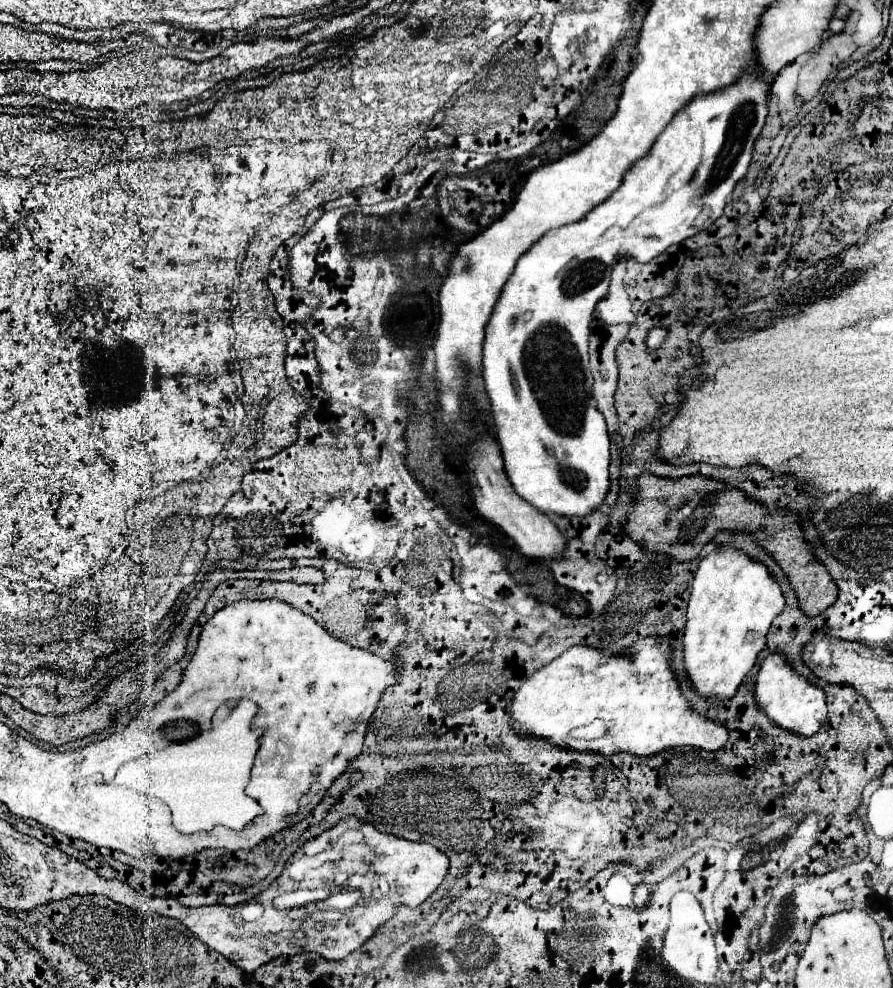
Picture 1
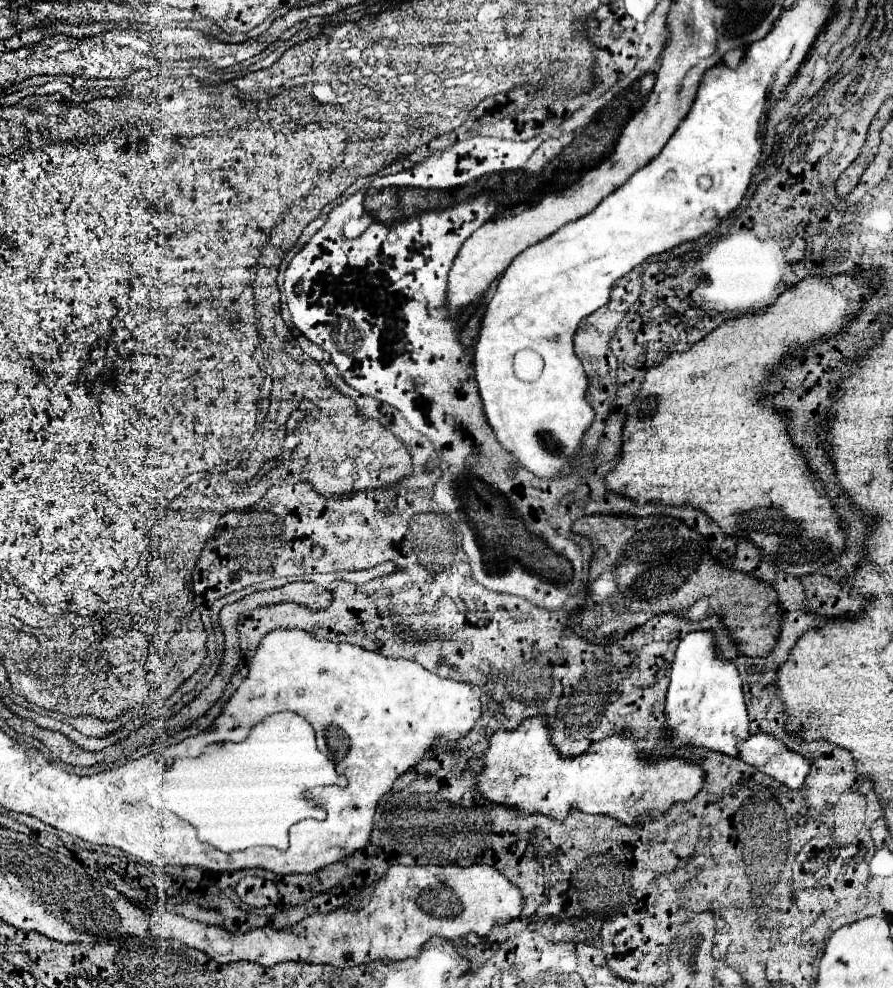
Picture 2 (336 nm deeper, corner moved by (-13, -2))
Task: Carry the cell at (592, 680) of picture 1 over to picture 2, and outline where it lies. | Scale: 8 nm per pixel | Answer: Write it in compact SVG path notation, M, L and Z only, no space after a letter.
M529 718L519 730L497 730L489 740L483 770L475 776L473 788L489 804L507 806L521 814L543 814L565 820L571 810L603 814L625 826L641 826L649 818L663 816L673 804L689 802L703 786L705 772L683 758L659 758L651 764L635 752L635 738L629 732L613 734L575 758L561 756L549 740L545 718Z

